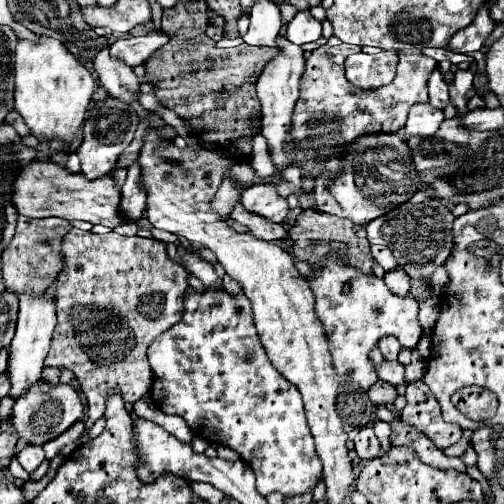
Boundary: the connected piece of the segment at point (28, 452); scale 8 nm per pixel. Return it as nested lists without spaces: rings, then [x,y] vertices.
[[[26,446],[18,452],[18,462],[26,472],[36,470],[44,462],[44,450],[42,446]]]

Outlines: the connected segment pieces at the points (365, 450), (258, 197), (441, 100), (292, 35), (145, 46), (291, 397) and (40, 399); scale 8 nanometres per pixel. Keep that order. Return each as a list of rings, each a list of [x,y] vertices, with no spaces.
[[[366,426],[364,430],[358,432],[358,436],[354,438],[354,450],[356,450],[360,460],[372,460],[378,456],[380,442],[378,442],[378,438],[370,426]]]
[[[254,184],[244,188],[240,204],[244,206],[244,210],[264,216],[270,222],[284,222],[288,214],[288,202],[286,198],[276,194],[274,184]]]
[[[436,68],[428,80],[428,90],[430,90],[430,104],[434,108],[444,110],[450,104],[450,96],[448,96],[448,84],[442,78],[442,72]]]
[[[298,12],[296,18],[288,24],[286,30],[286,38],[294,44],[306,44],[306,42],[314,42],[322,36],[322,24],[308,12]]]
[[[154,30],[154,32],[146,34],[146,36],[118,38],[110,46],[110,56],[122,60],[130,68],[136,68],[138,64],[144,64],[168,40],[170,40],[170,36],[160,34],[158,30]]]
[[[212,288],[202,294],[188,290],[184,298],[182,320],[150,344],[148,362],[154,372],[154,384],[150,392],[152,402],[164,414],[182,416],[194,436],[200,436],[210,444],[216,442],[236,450],[254,470],[256,490],[262,496],[270,492],[294,496],[304,494],[316,486],[322,474],[322,464],[306,424],[300,392],[270,364],[254,328],[252,306],[244,294],[230,296]]]
[[[40,382],[36,384],[36,388],[32,388],[32,392],[28,392],[28,396],[20,396],[20,400],[16,400],[12,408],[12,426],[16,428],[18,436],[26,438],[28,442],[50,442],[82,418],[84,418],[82,398],[68,384],[50,386],[46,382]]]

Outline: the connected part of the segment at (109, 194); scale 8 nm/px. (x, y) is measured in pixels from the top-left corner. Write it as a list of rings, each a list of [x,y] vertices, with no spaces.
[[[34,160],[32,164],[24,164],[14,180],[12,204],[16,206],[18,214],[28,218],[58,216],[66,220],[86,220],[92,224],[104,224],[110,228],[116,228],[118,224],[126,222],[118,214],[120,190],[116,188],[112,176],[88,180],[82,174],[70,174],[68,168],[54,162]]]

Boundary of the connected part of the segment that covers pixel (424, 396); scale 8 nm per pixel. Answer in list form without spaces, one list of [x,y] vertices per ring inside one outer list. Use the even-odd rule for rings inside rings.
[[[418,380],[406,386],[406,408],[402,410],[402,420],[420,428],[440,450],[456,444],[462,438],[462,428],[442,420],[440,404],[430,392],[430,388]]]

